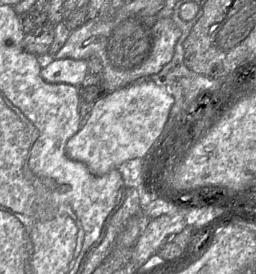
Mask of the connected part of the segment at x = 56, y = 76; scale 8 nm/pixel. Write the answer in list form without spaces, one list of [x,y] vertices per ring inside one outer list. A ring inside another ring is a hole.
[[[54,59],[41,69],[40,75],[48,83],[65,83],[79,87],[87,69],[86,60]]]

